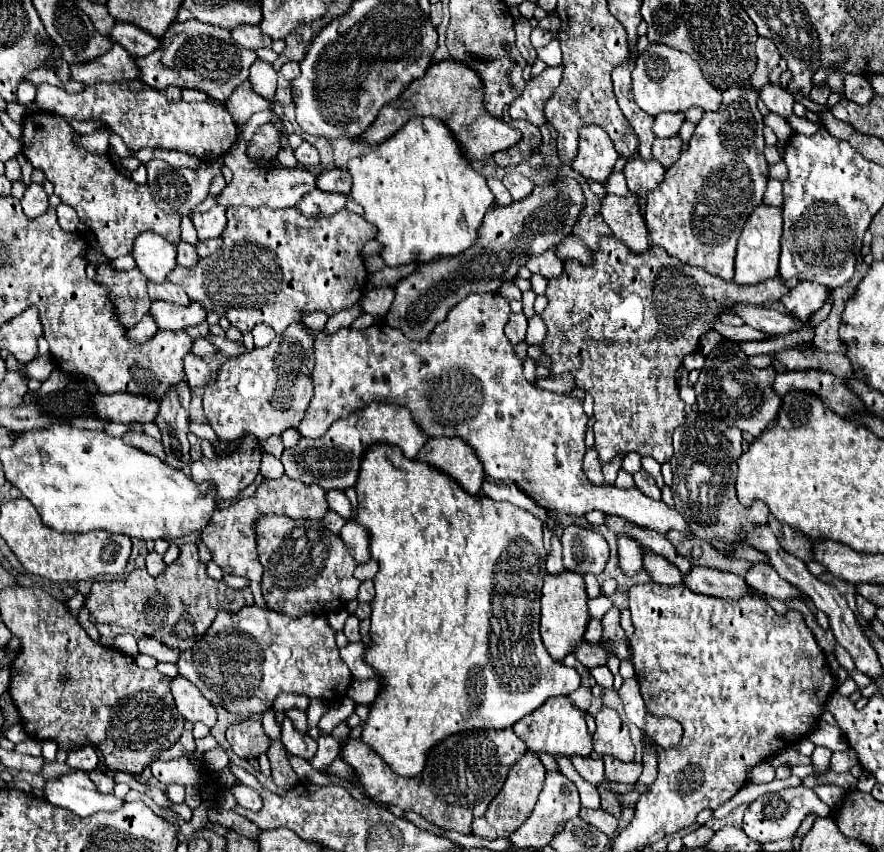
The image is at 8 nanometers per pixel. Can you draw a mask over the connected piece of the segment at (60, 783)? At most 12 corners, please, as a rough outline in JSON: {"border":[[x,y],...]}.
{"border":[[83,771],[47,779],[51,805],[79,817],[115,811],[115,795],[99,793]]}

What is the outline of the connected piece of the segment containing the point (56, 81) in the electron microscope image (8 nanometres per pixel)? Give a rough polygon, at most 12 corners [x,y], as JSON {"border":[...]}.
{"border":[[41,67],[23,77],[33,85],[49,83],[59,88],[63,83],[53,70]]}

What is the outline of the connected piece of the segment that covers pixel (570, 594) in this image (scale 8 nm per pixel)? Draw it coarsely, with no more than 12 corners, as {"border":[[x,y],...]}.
{"border":[[545,575],[541,639],[563,661],[589,621],[583,577]]}

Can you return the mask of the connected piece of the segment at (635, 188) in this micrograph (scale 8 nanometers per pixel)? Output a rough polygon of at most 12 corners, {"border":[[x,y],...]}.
{"border":[[631,157],[623,169],[631,193],[645,197],[663,181],[657,161]]}

